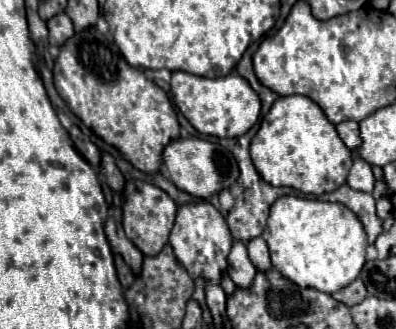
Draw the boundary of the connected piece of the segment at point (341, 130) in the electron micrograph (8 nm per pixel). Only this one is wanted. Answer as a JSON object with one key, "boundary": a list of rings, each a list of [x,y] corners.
{"boundary":[[[343,121],[343,123],[337,125],[337,133],[339,133],[339,137],[343,139],[343,143],[347,145],[347,149],[349,149],[353,155],[361,157],[361,153],[359,153],[359,149],[361,149],[359,125],[357,125],[355,121]]]}

